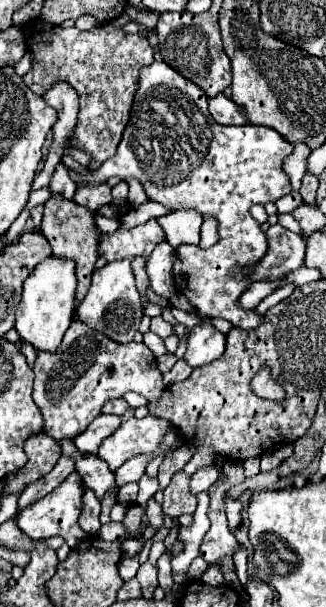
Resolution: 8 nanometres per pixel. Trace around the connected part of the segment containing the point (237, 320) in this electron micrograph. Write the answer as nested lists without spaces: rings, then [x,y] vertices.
[[[154,62],[140,70],[140,88],[134,98],[130,122],[124,130],[122,142],[118,144],[118,152],[114,158],[108,158],[98,166],[98,170],[88,170],[88,174],[80,174],[74,168],[70,168],[70,176],[74,178],[76,186],[98,186],[104,184],[112,176],[128,178],[136,176],[148,198],[154,202],[164,204],[172,210],[182,208],[198,208],[202,214],[210,214],[218,218],[220,222],[220,240],[208,250],[202,250],[198,246],[182,244],[174,250],[174,280],[178,286],[178,292],[182,292],[204,316],[210,318],[224,318],[232,322],[238,328],[254,330],[262,324],[264,316],[260,316],[256,310],[244,310],[240,308],[238,300],[244,290],[248,290],[248,276],[252,274],[254,266],[262,260],[262,256],[268,250],[266,234],[260,230],[260,224],[250,216],[250,206],[254,204],[266,204],[276,202],[278,198],[290,194],[290,180],[282,170],[284,158],[292,152],[292,146],[282,140],[272,128],[266,126],[220,126],[210,118],[208,112],[208,98],[206,94],[190,80],[180,76],[174,68],[170,68],[166,62]]]

